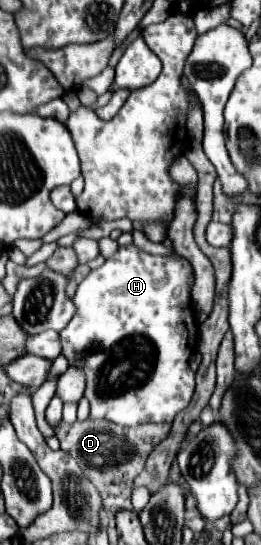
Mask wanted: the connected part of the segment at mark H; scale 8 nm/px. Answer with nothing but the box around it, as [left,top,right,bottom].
[60,243,198,427]

